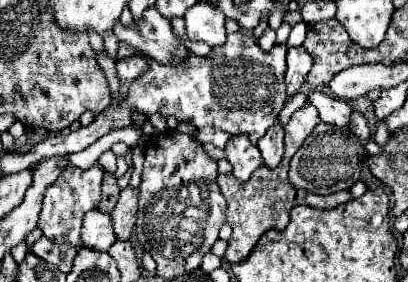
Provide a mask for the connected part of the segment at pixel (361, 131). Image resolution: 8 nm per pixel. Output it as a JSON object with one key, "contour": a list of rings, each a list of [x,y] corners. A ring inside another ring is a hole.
{"contour":[[[353,112],[351,114],[351,120],[349,120],[349,130],[357,136],[357,138],[369,138],[371,136],[371,128],[367,124],[367,120],[363,118],[361,112]]]}

